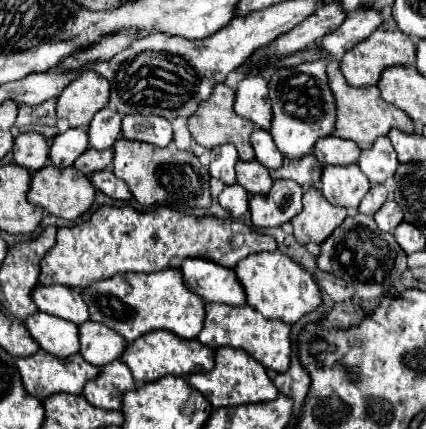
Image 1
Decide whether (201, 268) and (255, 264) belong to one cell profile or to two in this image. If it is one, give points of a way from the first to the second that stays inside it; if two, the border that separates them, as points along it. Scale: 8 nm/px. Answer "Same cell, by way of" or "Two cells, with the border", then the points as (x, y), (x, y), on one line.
Two cells, with the border (233, 268), (234, 273), (236, 274), (237, 282), (244, 288), (244, 293), (246, 294), (246, 304)

